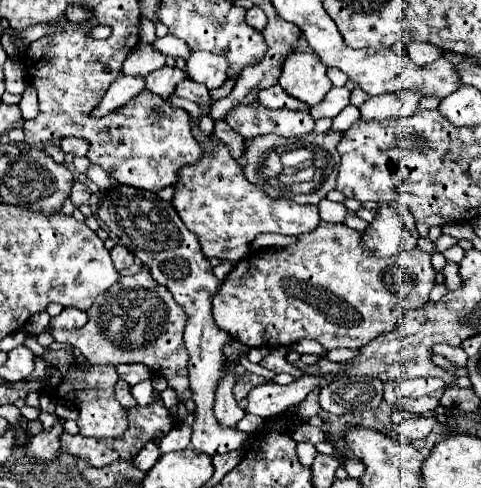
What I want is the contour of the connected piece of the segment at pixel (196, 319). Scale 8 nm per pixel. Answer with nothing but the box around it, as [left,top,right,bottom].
[98,186,250,454]

